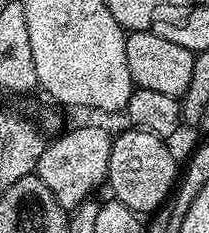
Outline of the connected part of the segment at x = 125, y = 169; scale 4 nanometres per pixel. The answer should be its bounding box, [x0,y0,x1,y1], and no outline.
[106,130,177,213]

